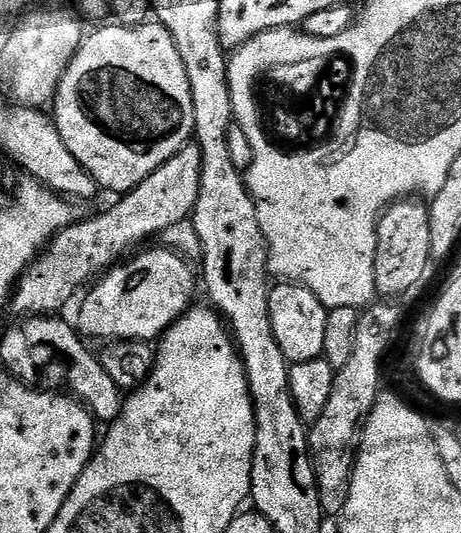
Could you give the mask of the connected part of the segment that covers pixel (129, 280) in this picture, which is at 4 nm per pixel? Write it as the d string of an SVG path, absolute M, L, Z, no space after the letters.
M168 247L139 252L136 258L111 268L106 276L84 299L76 327L85 338L104 339L103 341L149 341L155 342L183 316L195 301L198 277L187 258Z

